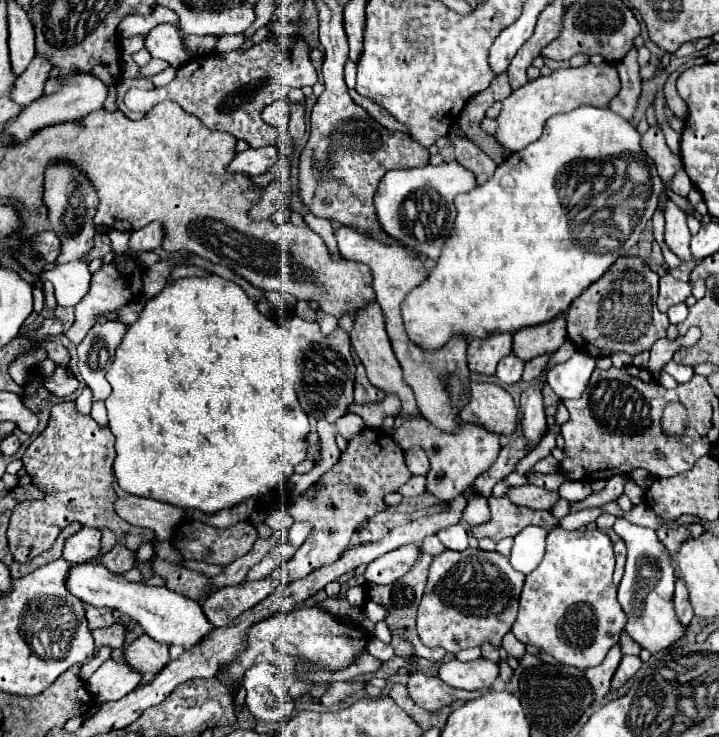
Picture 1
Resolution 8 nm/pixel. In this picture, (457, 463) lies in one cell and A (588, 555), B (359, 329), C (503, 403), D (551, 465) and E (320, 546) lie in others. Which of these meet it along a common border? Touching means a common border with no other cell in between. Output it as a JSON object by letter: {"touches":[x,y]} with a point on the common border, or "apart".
{"A":"apart","B":{"touches":[405,420]},"C":{"touches":[480,426]},"D":"apart","E":{"touches":[395,442]}}

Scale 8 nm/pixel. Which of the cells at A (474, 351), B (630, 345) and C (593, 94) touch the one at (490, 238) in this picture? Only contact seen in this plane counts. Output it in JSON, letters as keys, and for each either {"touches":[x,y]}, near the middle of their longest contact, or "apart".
{"A":{"touches":[490,335]},"B":{"touches":[593,283]},"C":{"touches":[554,115]}}

